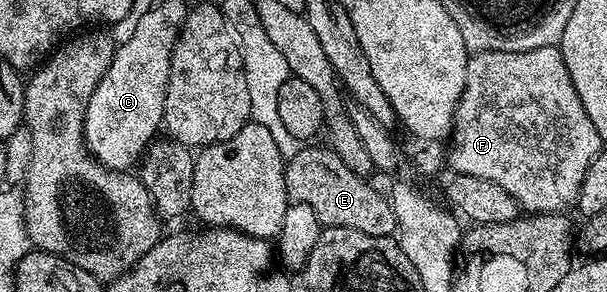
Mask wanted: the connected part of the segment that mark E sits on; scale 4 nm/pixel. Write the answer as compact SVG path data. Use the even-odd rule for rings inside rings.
M304 146L286 160L286 192L291 201L316 210L316 218L328 228L351 228L360 234L394 236L398 231L394 207L369 184L369 179L353 172L329 147Z

